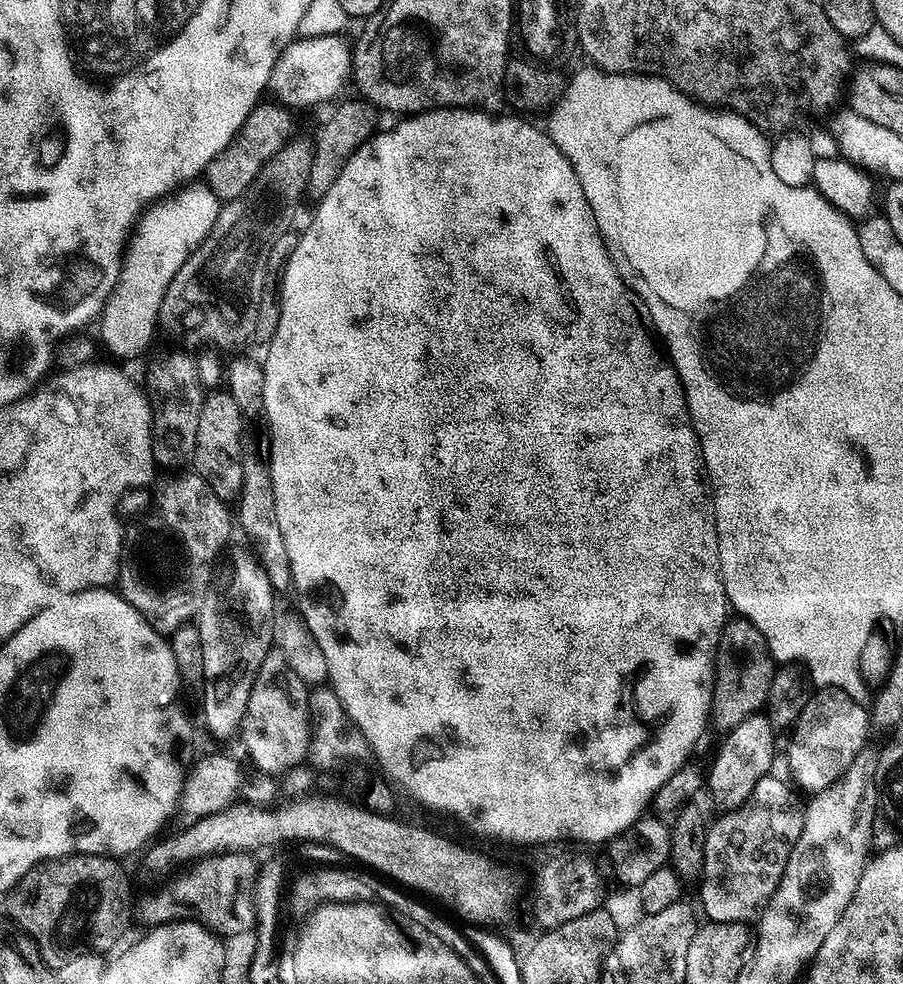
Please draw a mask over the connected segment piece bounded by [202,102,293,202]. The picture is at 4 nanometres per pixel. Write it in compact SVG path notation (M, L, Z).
M261 102L246 118L236 137L226 146L226 150L219 152L204 169L202 176L208 189L218 197L221 202L238 198L254 182L254 178L266 166L266 162L278 150L287 144L292 132L293 113L289 109L275 102Z

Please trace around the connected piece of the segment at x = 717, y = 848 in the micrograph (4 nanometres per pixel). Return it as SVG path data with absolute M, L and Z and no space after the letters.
M776 774L763 776L742 807L720 814L705 831L704 866L698 887L700 904L711 923L755 921L774 894L804 821L802 800L792 793L793 785L785 780L779 780Z

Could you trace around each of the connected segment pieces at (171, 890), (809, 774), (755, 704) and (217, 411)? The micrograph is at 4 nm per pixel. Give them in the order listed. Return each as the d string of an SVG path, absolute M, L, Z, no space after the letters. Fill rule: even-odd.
M226 852L197 859L187 865L188 872L180 872L173 880L168 880L153 896L139 901L138 916L148 923L148 926L166 924L173 920L199 920L205 928L212 929L221 937L240 936L243 932L251 933L256 926L255 908L252 901L252 886L255 883L257 865L251 855L243 852Z
M820 686L809 695L806 706L802 706L802 714L798 714L796 723L790 729L792 741L788 744L788 768L792 771L791 779L797 785L800 783L808 794L821 792L826 786L835 783L841 777L840 771L851 762L852 755L859 750L864 734L870 730L869 709L865 705L863 708L860 703L857 697L846 694L840 688Z
M743 618L729 619L724 625L716 647L716 675L712 682L710 720L724 730L736 730L747 716L763 709L768 703L774 661L766 646L766 638L753 624Z
M228 390L209 391L204 398L202 418L198 418L198 442L190 464L194 471L222 498L232 502L239 497L242 486L245 417L241 415L238 403Z

